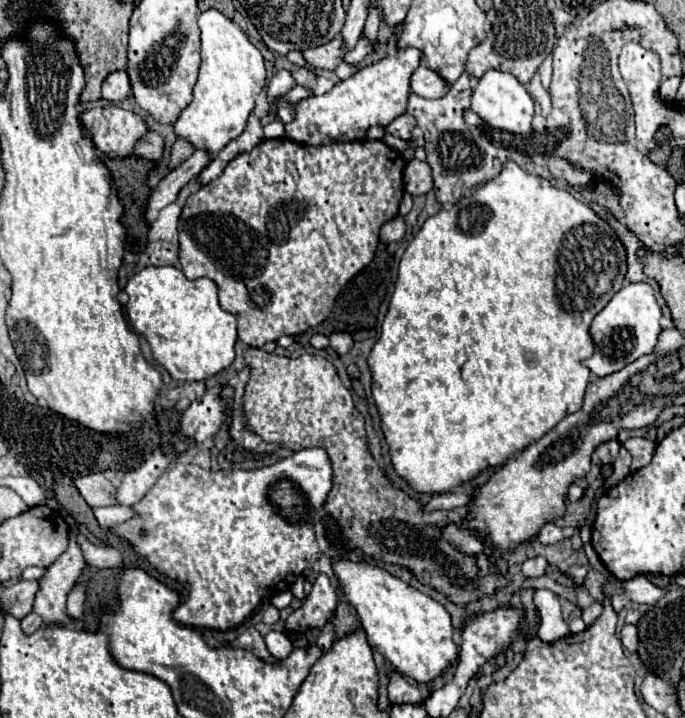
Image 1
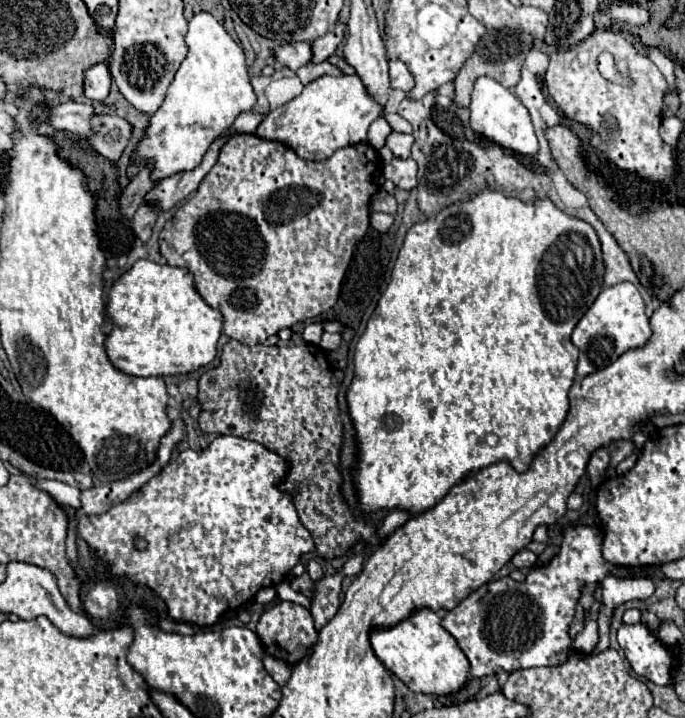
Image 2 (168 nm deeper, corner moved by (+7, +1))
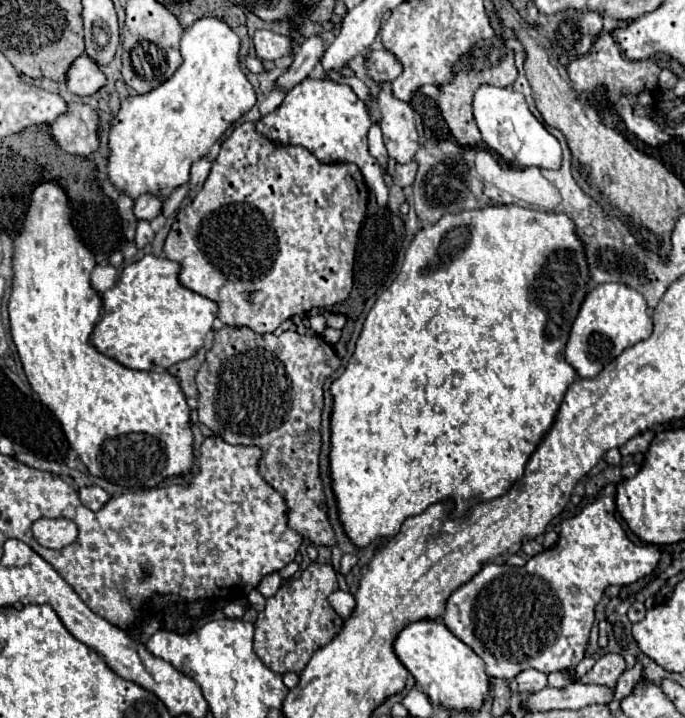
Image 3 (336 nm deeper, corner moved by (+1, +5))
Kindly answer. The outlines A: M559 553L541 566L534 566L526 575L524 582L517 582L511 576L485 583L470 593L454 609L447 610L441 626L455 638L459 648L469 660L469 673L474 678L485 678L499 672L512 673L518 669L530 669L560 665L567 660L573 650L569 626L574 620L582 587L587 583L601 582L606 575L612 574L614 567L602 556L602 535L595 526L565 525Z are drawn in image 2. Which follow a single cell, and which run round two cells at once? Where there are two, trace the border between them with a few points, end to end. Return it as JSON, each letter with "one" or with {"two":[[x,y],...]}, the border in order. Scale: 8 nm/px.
{"A":"one"}

